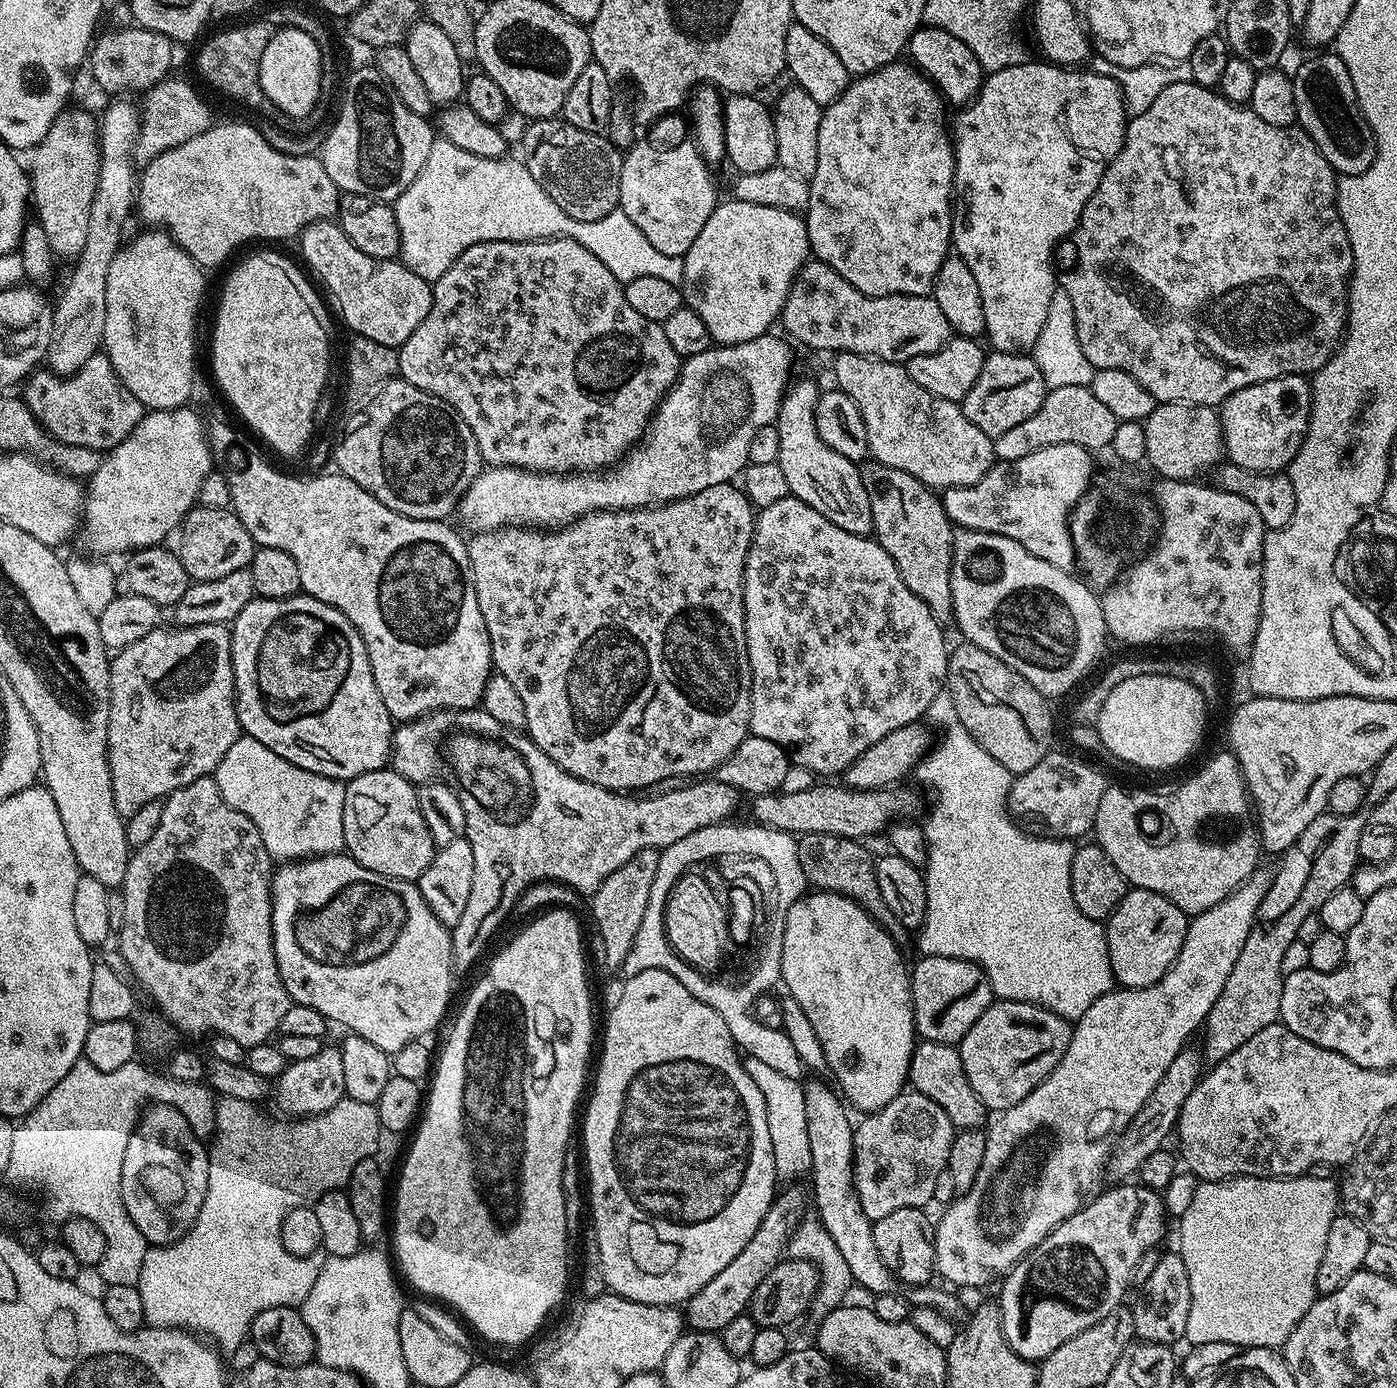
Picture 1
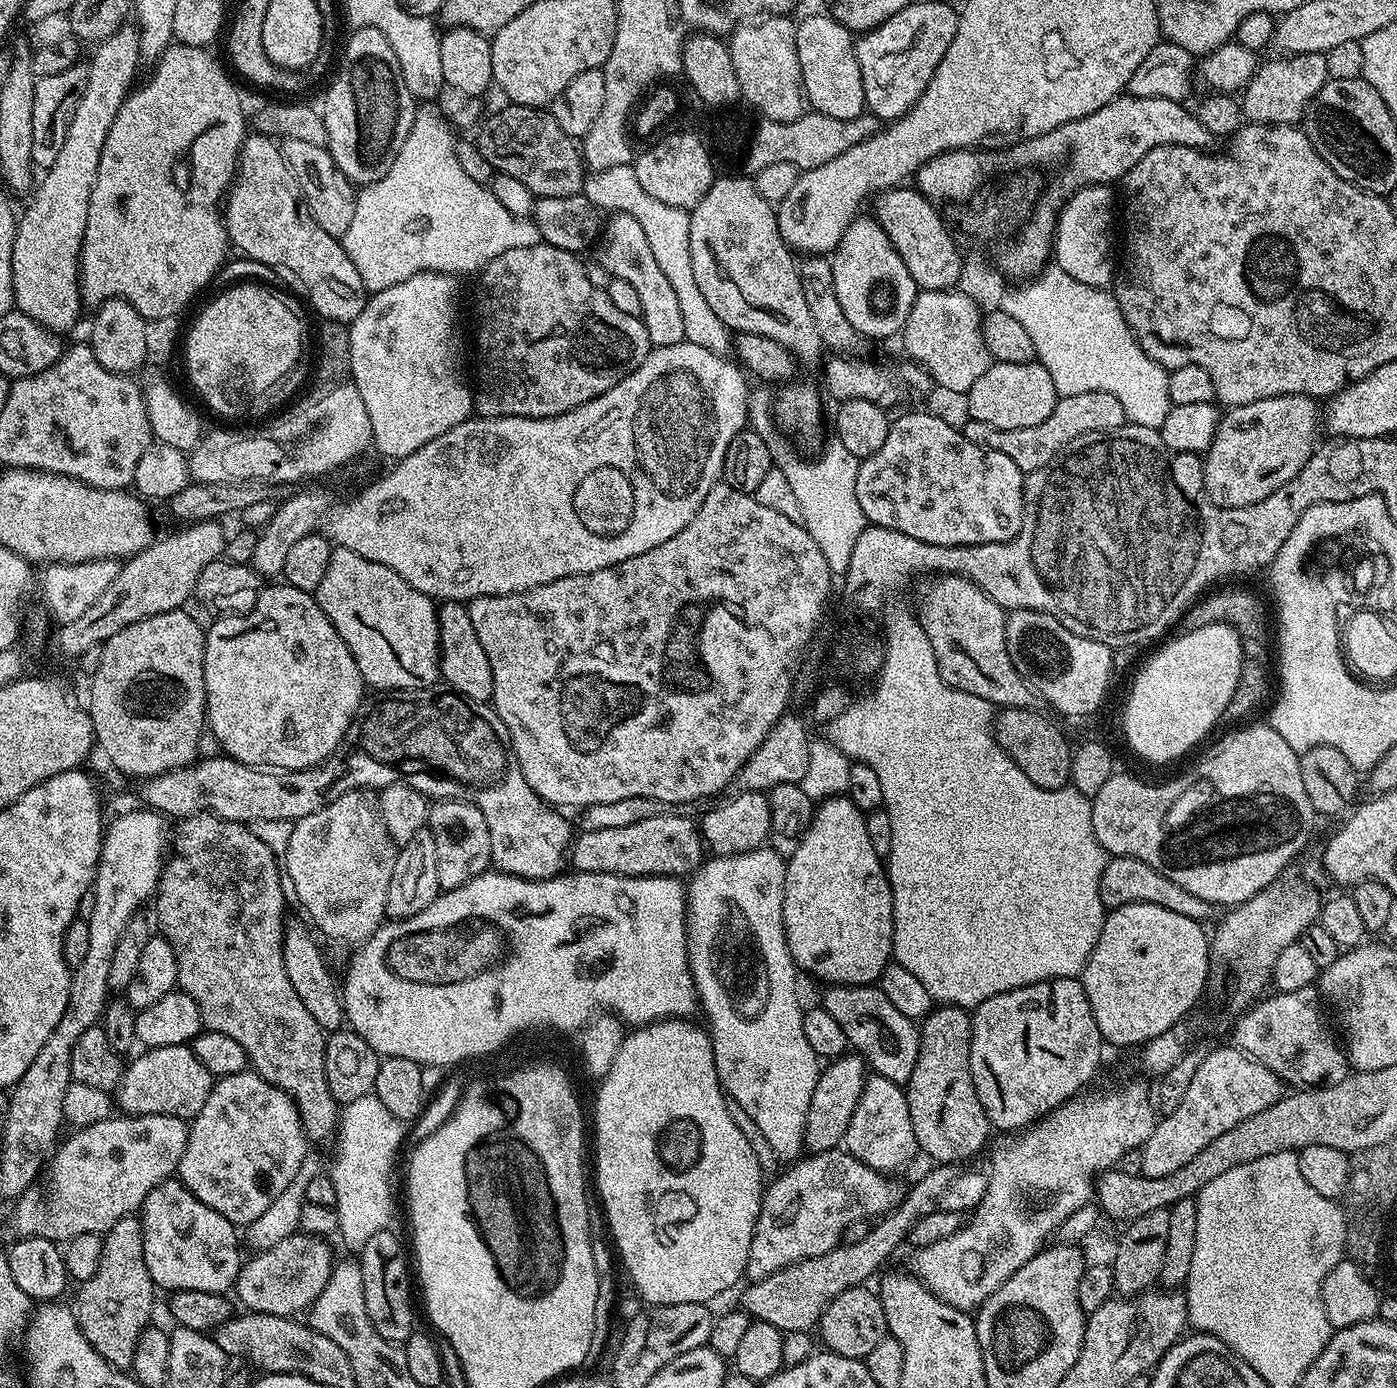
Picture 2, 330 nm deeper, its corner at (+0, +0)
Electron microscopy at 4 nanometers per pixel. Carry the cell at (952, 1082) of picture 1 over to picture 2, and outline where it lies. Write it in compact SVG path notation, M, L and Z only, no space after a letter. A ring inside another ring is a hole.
M838 984L825 989L823 1008L846 1030L849 1045L863 1056L865 1065L877 1076L907 1085L910 1074L914 1074L914 1062L918 1062L920 1029L917 1021L898 1011L878 986Z

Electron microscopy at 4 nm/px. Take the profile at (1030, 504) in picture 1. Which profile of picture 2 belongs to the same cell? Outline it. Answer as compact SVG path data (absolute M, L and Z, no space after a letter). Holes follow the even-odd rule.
M908 412L905 416L900 416L891 421L886 434L886 442L878 449L878 454L870 454L860 462L858 470L858 506L862 506L864 519L869 525L878 528L893 528L902 534L910 534L910 538L918 538L922 542L931 544L945 544L946 546L962 546L963 544L1004 544L1007 540L1012 540L1020 529L1022 514L1024 513L1024 477L1021 472L1006 454L1002 454L993 448L984 446L974 446L964 437L963 431L959 427L951 428L940 416L931 416L928 412Z

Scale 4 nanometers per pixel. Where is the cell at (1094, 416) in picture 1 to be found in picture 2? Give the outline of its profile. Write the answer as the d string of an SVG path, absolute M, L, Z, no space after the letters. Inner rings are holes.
M1087 392L1060 396L1054 410L1050 410L1050 418L1038 422L1038 426L1022 426L1022 430L998 430L971 418L965 421L965 424L962 424L964 437L974 442L974 446L993 448L1006 454L1006 458L1010 458L1014 466L1018 466L1021 472L1027 474L1049 464L1066 445L1074 442L1074 438L1091 432L1109 432L1121 428L1126 422L1126 417L1122 410L1122 402L1118 402L1114 394Z

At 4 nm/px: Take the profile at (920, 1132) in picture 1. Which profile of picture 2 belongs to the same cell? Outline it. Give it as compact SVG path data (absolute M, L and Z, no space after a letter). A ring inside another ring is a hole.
M840 1148L805 1155L785 1168L788 1169L784 1173L781 1171L775 1177L777 1180L769 1188L767 1185L763 1189L760 1198L760 1213L756 1219L756 1233L753 1234L750 1242L746 1269L749 1281L761 1280L792 1264L801 1264L803 1260L809 1260L818 1254L826 1254L826 1250L837 1247L841 1243L846 1226L850 1226L850 1222L883 1217L902 1199L901 1190L891 1188L884 1181L887 1179L881 1173L875 1172L873 1168L867 1168L858 1158L854 1158L848 1151Z

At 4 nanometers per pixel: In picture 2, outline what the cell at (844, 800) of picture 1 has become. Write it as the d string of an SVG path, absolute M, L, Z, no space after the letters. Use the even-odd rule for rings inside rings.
M669 814L642 818L642 822L634 822L634 826L617 826L615 830L581 831L571 841L570 864L577 872L684 878L700 867L700 848L702 850L701 829L697 821Z

